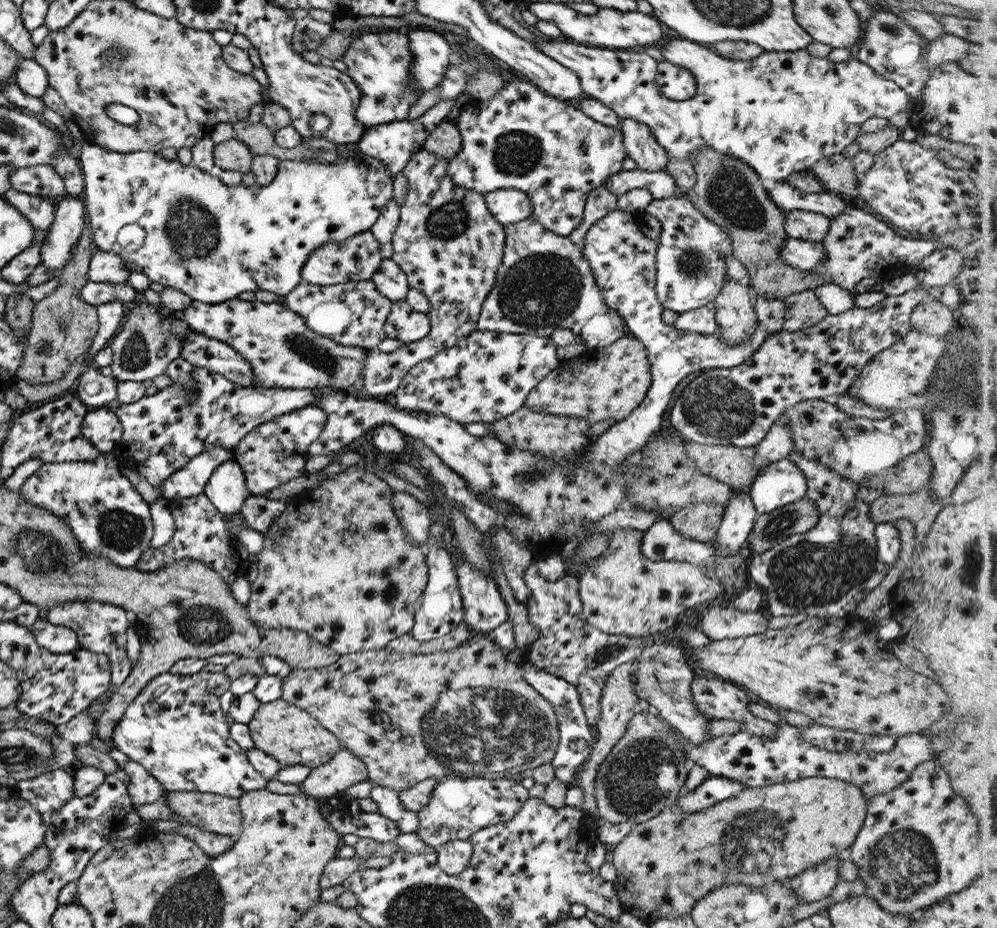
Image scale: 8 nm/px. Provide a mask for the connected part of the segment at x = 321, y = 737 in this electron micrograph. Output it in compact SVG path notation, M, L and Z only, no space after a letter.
M281 698L273 702L261 703L246 726L253 746L268 754L281 766L300 765L310 770L318 768L329 762L342 748L335 736L325 731L313 716Z

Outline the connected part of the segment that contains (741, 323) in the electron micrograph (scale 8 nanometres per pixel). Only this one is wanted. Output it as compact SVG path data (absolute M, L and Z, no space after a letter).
M726 277L713 302L716 308L714 319L719 324L718 336L729 340L730 344L748 340L757 321L750 288Z

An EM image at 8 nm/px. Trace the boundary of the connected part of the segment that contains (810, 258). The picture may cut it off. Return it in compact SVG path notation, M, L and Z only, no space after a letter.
M787 238L779 249L779 260L801 271L815 269L823 259L825 250L818 242Z

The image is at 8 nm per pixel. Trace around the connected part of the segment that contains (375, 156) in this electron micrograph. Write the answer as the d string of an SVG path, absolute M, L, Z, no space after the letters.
M454 99L438 100L429 110L412 121L406 118L405 120L365 127L357 142L360 155L367 160L383 161L391 175L401 172L412 152L421 150L425 137L433 130L433 127L443 120L447 120L448 112L454 101Z

